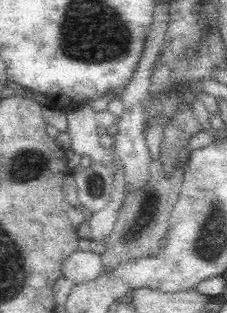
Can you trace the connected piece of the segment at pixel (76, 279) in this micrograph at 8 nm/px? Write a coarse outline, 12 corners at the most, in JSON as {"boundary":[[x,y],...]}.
{"boundary":[[70,252],[62,276],[72,284],[95,280],[103,268],[100,255]]}

